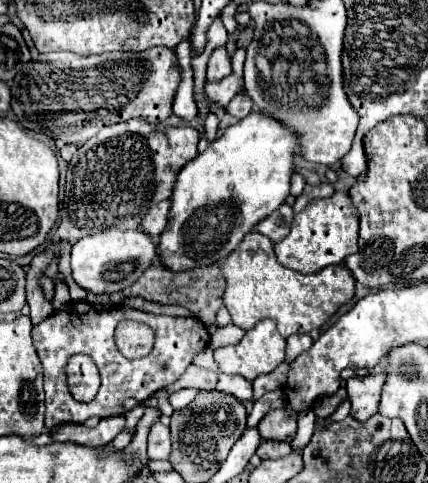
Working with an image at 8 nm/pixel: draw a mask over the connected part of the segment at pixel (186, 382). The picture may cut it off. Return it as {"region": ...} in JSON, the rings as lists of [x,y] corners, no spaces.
{"region":[[[188,366],[186,372],[172,384],[168,386],[166,390],[172,394],[172,392],[178,392],[178,390],[184,390],[184,388],[198,388],[198,390],[214,390],[218,382],[218,374],[212,372],[212,370],[206,370],[206,368],[198,368],[198,366]]]}

